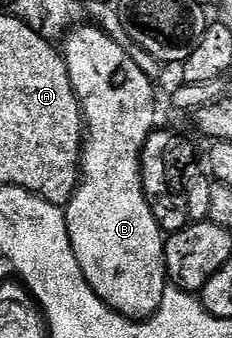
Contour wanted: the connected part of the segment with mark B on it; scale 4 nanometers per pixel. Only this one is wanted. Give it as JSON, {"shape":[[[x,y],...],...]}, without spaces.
{"shape":[[[79,25],[73,28],[64,39],[64,44],[66,43],[66,47],[64,46],[66,68],[70,74],[78,104],[82,107],[82,118],[84,120],[84,142],[80,156],[78,187],[64,208],[66,224],[68,225],[68,237],[72,241],[72,253],[76,253],[76,261],[80,265],[88,285],[92,285],[96,297],[100,297],[100,301],[104,301],[104,305],[108,305],[113,311],[120,313],[126,319],[149,319],[151,315],[156,313],[156,309],[160,309],[160,301],[164,297],[168,286],[166,278],[166,239],[164,238],[162,226],[156,221],[156,217],[152,217],[152,209],[148,205],[146,194],[142,188],[142,160],[140,152],[146,143],[146,138],[152,134],[156,127],[156,124],[154,124],[154,87],[150,84],[149,77],[142,72],[141,65],[112,36],[105,35],[98,27],[86,26]]]}

